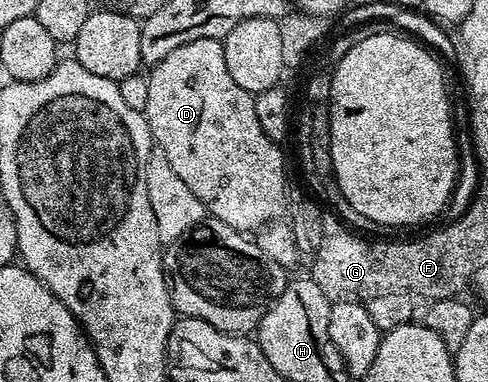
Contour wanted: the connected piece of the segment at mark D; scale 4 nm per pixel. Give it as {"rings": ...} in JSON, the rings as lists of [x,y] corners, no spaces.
{"rings":[[[198,38],[194,42],[186,42],[186,46],[178,46],[178,50],[166,54],[166,58],[151,65],[147,78],[150,82],[150,98],[146,102],[146,110],[143,113],[144,117],[148,119],[148,129],[152,132],[155,147],[164,151],[170,166],[174,166],[174,171],[181,176],[182,182],[186,182],[186,186],[190,186],[194,198],[198,198],[198,202],[202,202],[211,215],[213,212],[219,223],[230,226],[236,232],[252,234],[263,228],[265,224],[279,221],[281,219],[280,211],[284,208],[284,191],[288,188],[288,180],[284,177],[284,152],[280,149],[283,147],[277,141],[269,138],[266,130],[262,130],[262,126],[258,122],[258,114],[254,114],[255,95],[242,90],[242,86],[238,86],[238,82],[234,82],[234,78],[230,78],[230,70],[226,70],[226,54],[223,43],[210,38]]]}

